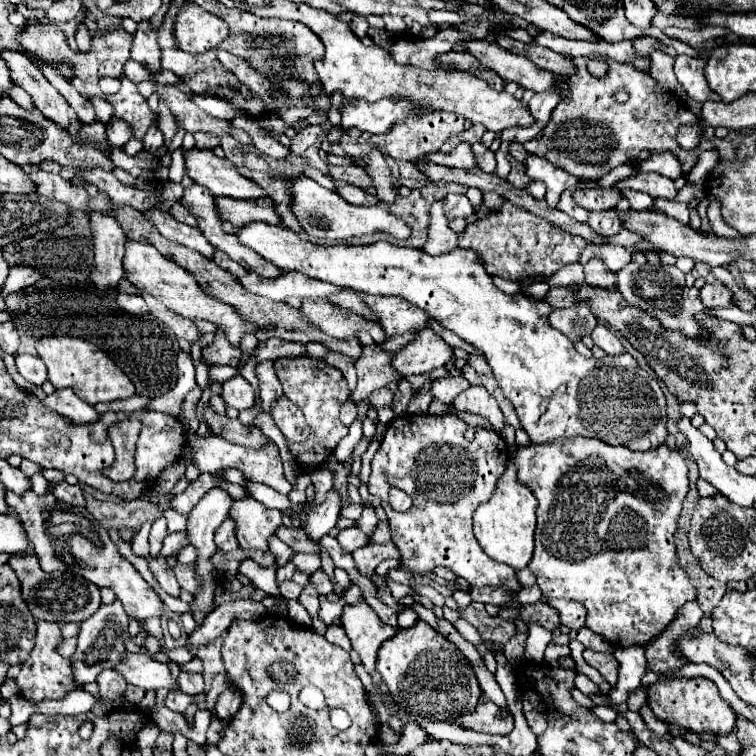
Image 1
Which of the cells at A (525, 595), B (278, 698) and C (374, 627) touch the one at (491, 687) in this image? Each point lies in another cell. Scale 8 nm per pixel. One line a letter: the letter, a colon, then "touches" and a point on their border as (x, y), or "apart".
A: apart
B: apart
C: apart

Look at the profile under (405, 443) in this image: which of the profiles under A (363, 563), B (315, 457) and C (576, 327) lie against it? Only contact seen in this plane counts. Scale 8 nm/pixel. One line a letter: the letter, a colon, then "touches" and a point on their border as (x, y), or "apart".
A: touches (396, 550)
B: apart
C: apart

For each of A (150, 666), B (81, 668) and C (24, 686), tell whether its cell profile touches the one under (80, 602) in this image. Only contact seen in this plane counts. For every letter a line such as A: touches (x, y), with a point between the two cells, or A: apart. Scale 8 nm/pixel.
A: apart
B: touches (92, 613)
C: touches (49, 621)

